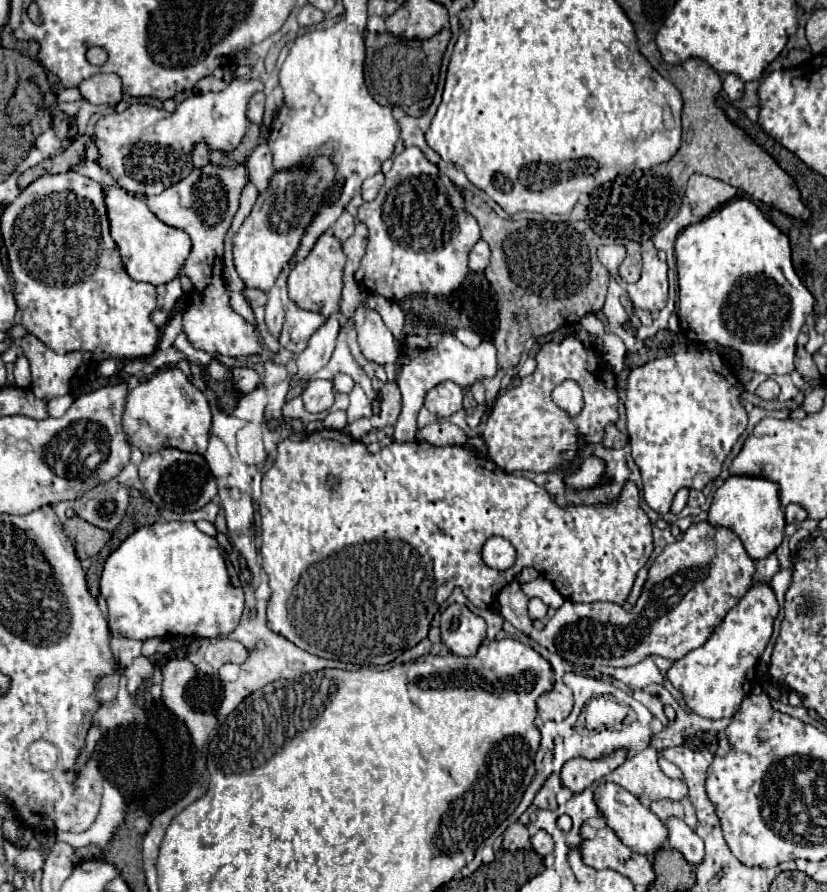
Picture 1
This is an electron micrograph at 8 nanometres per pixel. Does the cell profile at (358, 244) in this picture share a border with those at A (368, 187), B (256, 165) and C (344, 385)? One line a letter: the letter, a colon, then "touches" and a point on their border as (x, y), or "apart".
A: apart
B: apart
C: apart

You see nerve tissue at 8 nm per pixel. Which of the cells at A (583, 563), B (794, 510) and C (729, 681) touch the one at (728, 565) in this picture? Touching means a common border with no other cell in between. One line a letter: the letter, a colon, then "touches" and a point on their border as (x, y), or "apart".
A: touches (580, 602)
B: apart
C: touches (715, 628)

